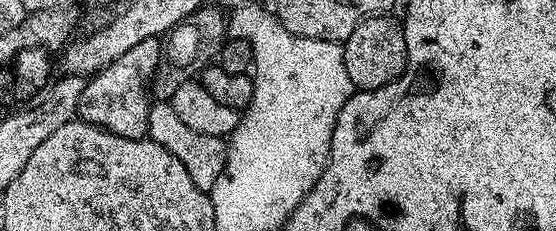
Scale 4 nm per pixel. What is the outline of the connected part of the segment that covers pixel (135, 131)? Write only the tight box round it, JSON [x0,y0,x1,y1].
[78,37,164,138]

